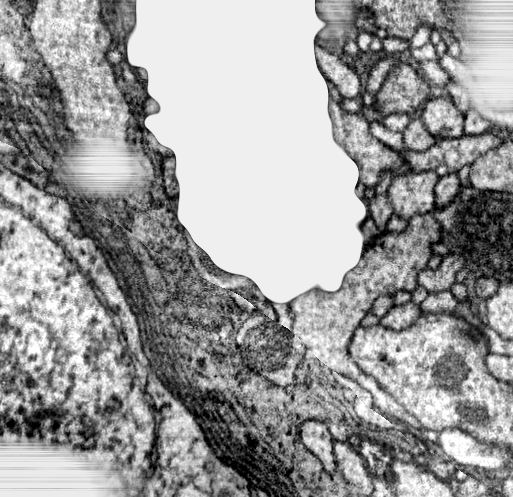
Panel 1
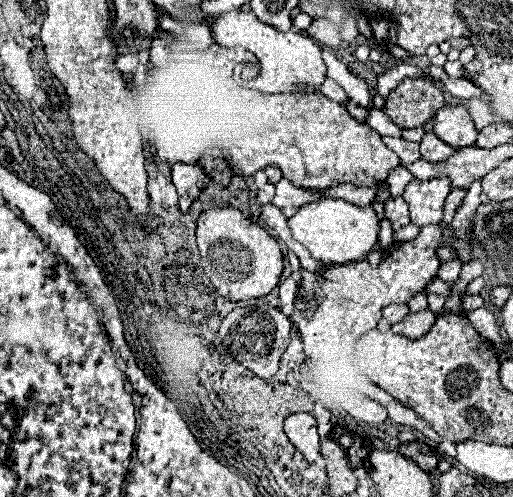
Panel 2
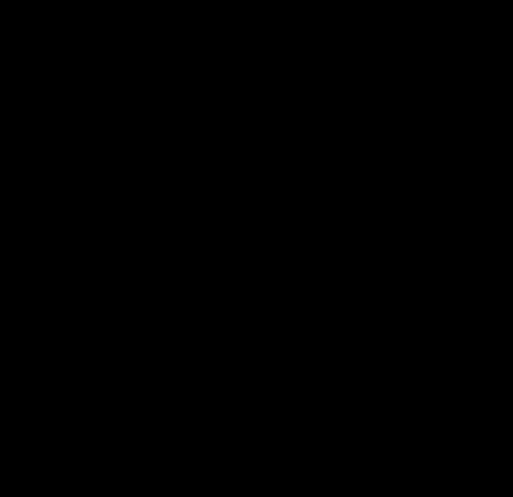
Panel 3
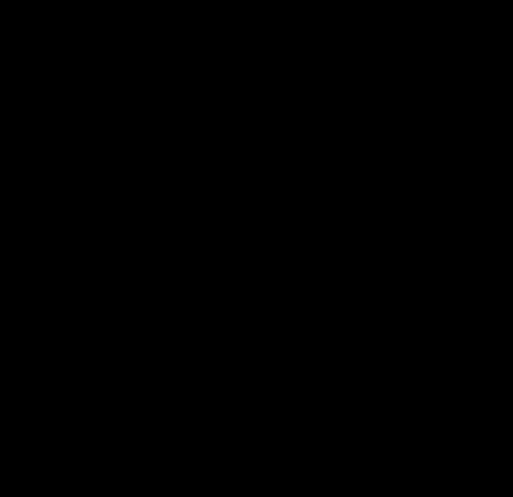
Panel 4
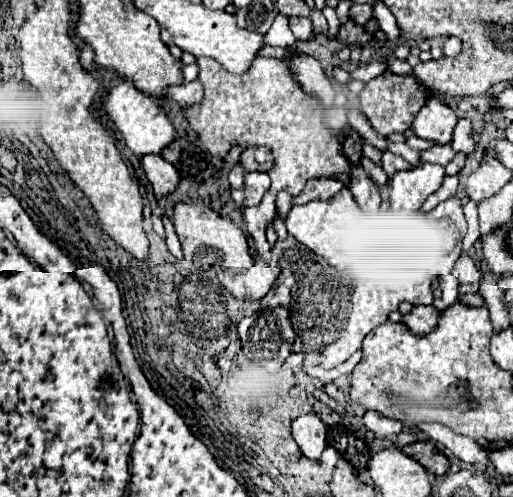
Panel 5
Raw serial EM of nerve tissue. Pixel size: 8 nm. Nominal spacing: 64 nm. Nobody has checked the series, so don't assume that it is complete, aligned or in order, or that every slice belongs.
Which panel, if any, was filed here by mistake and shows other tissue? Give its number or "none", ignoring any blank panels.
none

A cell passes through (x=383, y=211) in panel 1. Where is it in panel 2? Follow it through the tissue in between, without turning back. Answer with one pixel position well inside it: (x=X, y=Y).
(x=396, y=209)

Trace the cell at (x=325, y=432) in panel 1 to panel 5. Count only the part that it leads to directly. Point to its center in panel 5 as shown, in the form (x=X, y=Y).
(x=310, y=433)

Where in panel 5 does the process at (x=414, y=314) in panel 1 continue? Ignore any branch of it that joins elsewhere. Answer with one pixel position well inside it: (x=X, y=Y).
(x=421, y=321)

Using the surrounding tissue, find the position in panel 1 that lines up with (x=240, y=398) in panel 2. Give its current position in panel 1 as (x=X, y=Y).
(x=255, y=407)

